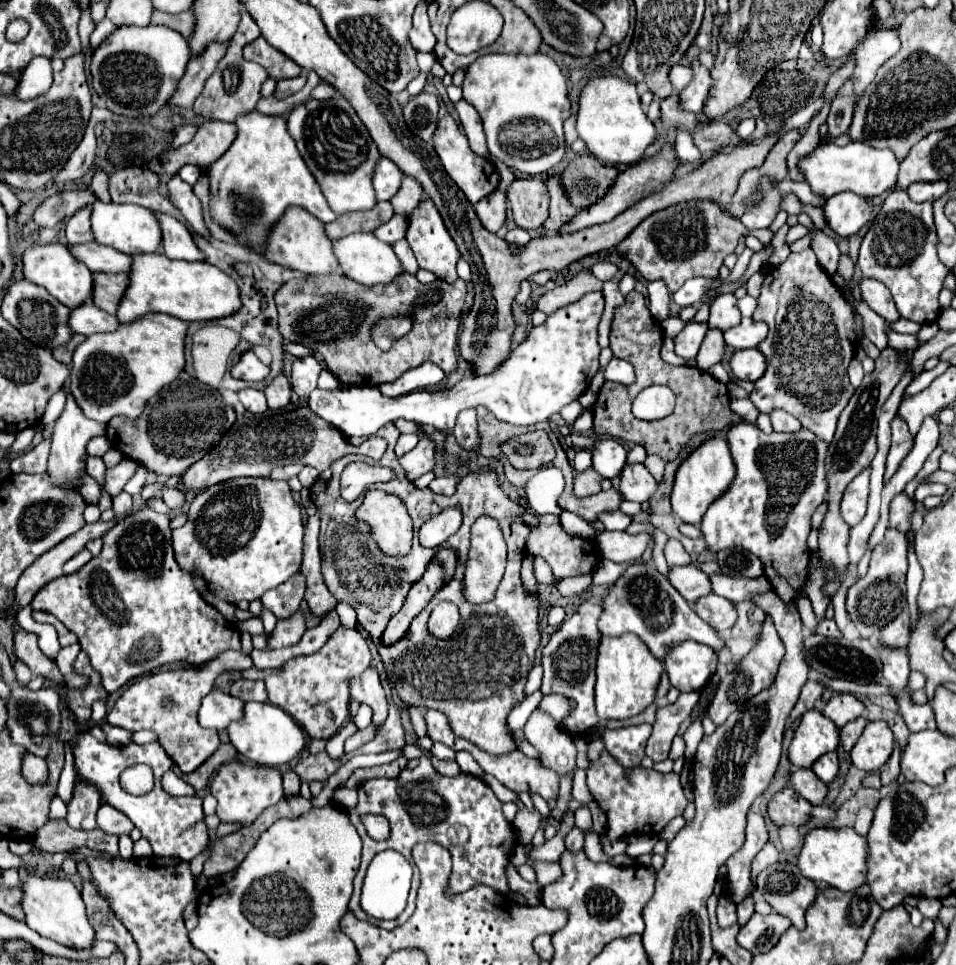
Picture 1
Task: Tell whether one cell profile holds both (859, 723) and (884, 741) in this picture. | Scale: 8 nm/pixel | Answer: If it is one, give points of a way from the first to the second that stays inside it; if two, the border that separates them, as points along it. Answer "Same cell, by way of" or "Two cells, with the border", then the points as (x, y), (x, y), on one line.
Two cells, with the border (849, 754), (856, 745), (858, 738), (862, 735), (864, 728), (869, 724), (869, 721)

